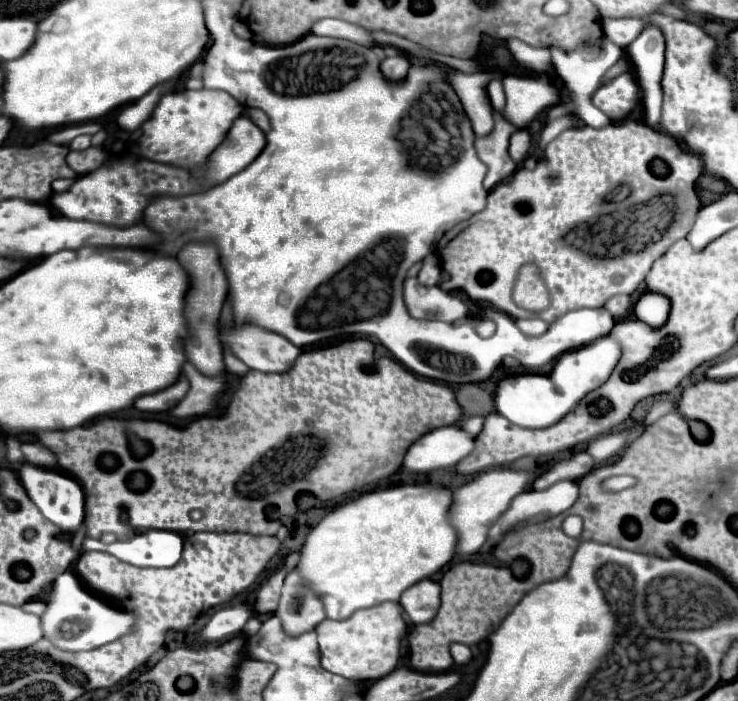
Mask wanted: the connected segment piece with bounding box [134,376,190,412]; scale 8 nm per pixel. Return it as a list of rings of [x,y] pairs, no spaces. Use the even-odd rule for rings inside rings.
[[[180,376],[180,380],[166,388],[166,390],[160,390],[156,394],[146,394],[146,396],[140,396],[134,406],[142,412],[166,412],[166,410],[172,410],[188,392],[188,380],[184,376]]]

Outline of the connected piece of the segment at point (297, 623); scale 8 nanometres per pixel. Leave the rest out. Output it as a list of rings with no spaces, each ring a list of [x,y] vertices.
[[[292,570],[284,580],[276,616],[282,620],[284,630],[290,636],[310,632],[326,618],[322,600],[302,580],[298,570]]]

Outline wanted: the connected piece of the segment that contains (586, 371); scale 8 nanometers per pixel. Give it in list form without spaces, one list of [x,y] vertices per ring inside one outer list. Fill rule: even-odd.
[[[604,336],[598,338],[594,344],[588,344],[584,348],[572,350],[568,354],[564,354],[552,368],[550,376],[548,374],[518,374],[516,378],[504,378],[498,386],[498,394],[496,394],[496,408],[502,416],[506,416],[510,422],[518,424],[518,426],[526,426],[526,428],[548,428],[556,422],[560,422],[570,410],[576,408],[576,404],[592,390],[596,390],[598,386],[602,386],[612,370],[616,368],[618,360],[622,356],[622,346],[618,344],[618,340],[614,340],[612,336]]]

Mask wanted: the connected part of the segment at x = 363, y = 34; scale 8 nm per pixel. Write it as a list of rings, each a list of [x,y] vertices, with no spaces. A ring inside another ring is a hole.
[[[334,18],[318,20],[312,26],[310,34],[314,34],[314,36],[330,36],[330,38],[344,38],[344,40],[354,40],[356,44],[374,46],[374,40],[372,40],[372,36],[370,36],[368,30],[364,30],[362,26],[350,24],[350,22],[334,20]]]

